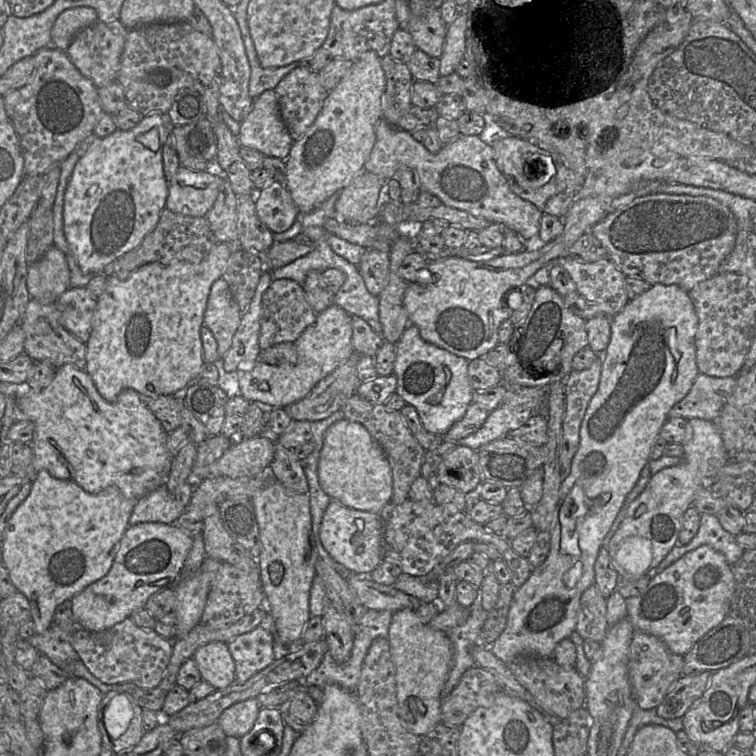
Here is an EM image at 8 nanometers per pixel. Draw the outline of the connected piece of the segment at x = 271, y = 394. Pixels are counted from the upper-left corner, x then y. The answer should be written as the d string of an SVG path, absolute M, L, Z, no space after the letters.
M332 303L316 313L316 320L293 342L298 360L295 364L270 365L256 361L249 371L237 370L241 396L250 402L259 401L276 408L288 407L304 398L316 384L344 363L354 352L351 344L352 316Z

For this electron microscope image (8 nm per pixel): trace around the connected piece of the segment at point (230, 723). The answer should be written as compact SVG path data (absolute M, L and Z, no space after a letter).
M256 698L237 702L225 709L216 723L226 736L241 738L254 726L260 709L261 706Z

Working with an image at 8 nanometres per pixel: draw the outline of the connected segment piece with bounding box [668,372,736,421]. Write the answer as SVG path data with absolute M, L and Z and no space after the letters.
M699 372L688 394L668 413L668 418L717 420L733 393L736 377L712 377Z

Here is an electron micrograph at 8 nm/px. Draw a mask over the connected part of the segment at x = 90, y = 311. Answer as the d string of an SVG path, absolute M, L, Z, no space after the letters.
M70 287L58 298L58 303L63 306L61 324L84 344L90 338L97 299L86 287Z

